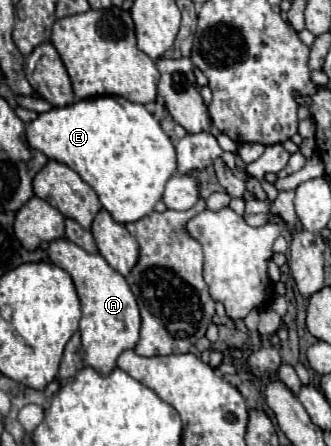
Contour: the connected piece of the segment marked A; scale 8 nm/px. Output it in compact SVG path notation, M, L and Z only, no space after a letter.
M69 239L51 241L47 253L55 265L59 265L71 275L81 299L82 317L79 333L81 333L83 363L87 367L97 369L101 375L111 373L117 357L125 349L133 349L139 341L141 317L135 295L131 293L125 277L119 275L115 269L111 269L99 253L87 253Z

